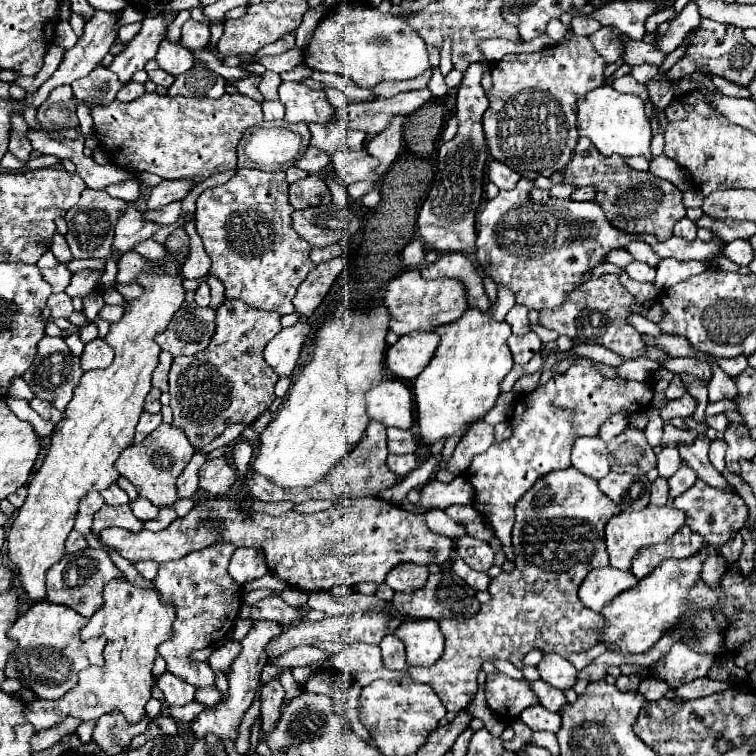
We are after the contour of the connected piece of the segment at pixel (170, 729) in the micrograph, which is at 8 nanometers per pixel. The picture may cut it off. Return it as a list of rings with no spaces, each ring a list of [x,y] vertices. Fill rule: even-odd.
[[[159,715],[155,719],[151,719],[149,725],[147,725],[147,729],[145,729],[145,733],[137,735],[131,741],[129,747],[139,747],[141,743],[145,743],[145,741],[157,737],[157,735],[177,735],[177,723],[175,723],[175,719],[169,717],[169,715]]]

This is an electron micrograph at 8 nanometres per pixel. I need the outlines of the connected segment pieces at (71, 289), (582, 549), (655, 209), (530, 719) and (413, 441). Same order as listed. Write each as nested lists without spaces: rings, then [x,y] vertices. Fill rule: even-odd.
[[[89,269],[79,271],[79,273],[75,273],[75,275],[71,277],[71,283],[69,283],[69,287],[65,289],[65,293],[67,293],[69,297],[85,297],[85,295],[93,293],[93,291],[99,287],[101,275],[103,275],[103,273],[99,273],[99,271],[89,271]]]
[[[567,467],[567,469],[563,469],[563,471],[553,471],[553,473],[545,475],[543,479],[539,479],[539,483],[535,483],[535,487],[531,487],[531,491],[527,491],[527,495],[523,495],[523,499],[521,499],[521,501],[517,503],[517,507],[515,507],[515,515],[517,515],[517,517],[515,517],[515,525],[513,525],[515,569],[509,571],[509,573],[503,571],[503,573],[499,573],[499,575],[491,581],[491,585],[489,585],[491,601],[489,601],[489,603],[483,603],[481,609],[479,609],[479,613],[473,615],[471,619],[439,619],[439,629],[441,629],[441,633],[443,633],[443,637],[445,637],[445,653],[443,653],[441,659],[439,659],[435,665],[431,665],[431,667],[425,667],[425,669],[409,667],[409,669],[407,669],[409,675],[411,675],[415,681],[419,681],[419,683],[427,683],[427,685],[431,685],[433,691],[439,695],[441,703],[445,705],[445,709],[451,711],[451,713],[457,713],[457,711],[465,709],[465,707],[473,701],[475,691],[477,691],[477,675],[479,675],[481,665],[483,665],[485,661],[505,659],[505,661],[511,661],[517,669],[523,669],[521,659],[523,659],[531,649],[539,649],[543,655],[545,655],[545,653],[557,653],[557,655],[561,655],[561,657],[569,657],[571,653],[581,653],[581,651],[587,651],[589,647],[597,645],[599,639],[601,639],[599,635],[601,635],[601,629],[603,629],[603,623],[605,623],[605,621],[603,621],[603,617],[601,617],[599,613],[587,609],[587,607],[579,601],[579,597],[577,597],[577,589],[579,589],[581,581],[585,579],[585,575],[587,575],[591,569],[609,565],[609,555],[607,555],[607,549],[605,549],[605,523],[607,523],[613,515],[617,515],[619,511],[621,511],[619,505],[615,505],[605,493],[599,491],[597,481],[591,479],[591,477],[587,477],[587,475],[581,475],[581,471],[577,471],[575,467]]]
[[[579,139],[575,155],[565,169],[565,177],[567,177],[565,183],[595,187],[597,189],[595,203],[601,205],[607,219],[619,229],[631,233],[655,233],[661,241],[665,241],[673,235],[675,221],[685,217],[681,191],[673,183],[659,179],[649,171],[631,169],[617,155],[611,157],[599,155],[587,139]]]
[[[543,705],[527,707],[519,717],[533,731],[551,731],[551,733],[557,733],[559,727],[561,727],[561,715],[547,711]]]
[[[387,429],[387,447],[389,453],[413,453],[417,451],[417,433],[415,429]]]

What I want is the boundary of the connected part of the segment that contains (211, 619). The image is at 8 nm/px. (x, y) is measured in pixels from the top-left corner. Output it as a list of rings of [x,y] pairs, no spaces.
[[[215,543],[211,547],[193,551],[181,559],[159,565],[159,573],[153,579],[161,601],[175,607],[173,633],[157,647],[157,653],[167,661],[169,673],[183,677],[195,687],[213,687],[215,673],[207,662],[195,663],[189,659],[189,655],[227,637],[239,615],[243,587],[227,573],[227,565],[235,549],[237,547],[233,543]]]

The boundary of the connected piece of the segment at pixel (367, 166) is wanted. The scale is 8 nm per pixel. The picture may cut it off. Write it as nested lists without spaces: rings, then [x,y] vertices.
[[[347,128],[345,145],[341,145],[339,151],[335,151],[335,155],[331,157],[333,171],[343,187],[349,187],[355,181],[377,183],[379,179],[375,175],[379,161],[363,149],[365,138],[366,135],[362,131]]]

